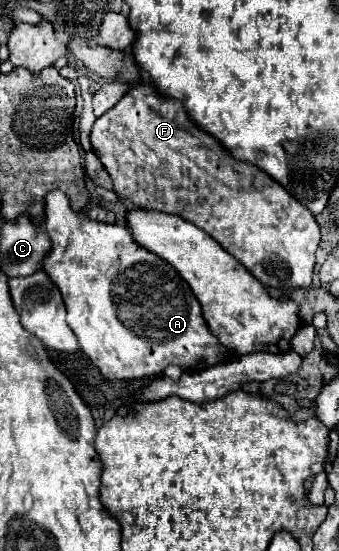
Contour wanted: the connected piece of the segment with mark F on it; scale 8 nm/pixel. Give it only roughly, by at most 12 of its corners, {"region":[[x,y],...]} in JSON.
{"region":[[135,84],[91,128],[113,190],[261,284],[311,288],[319,224]]}

